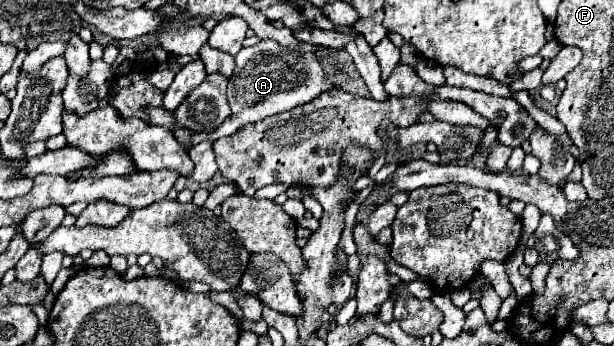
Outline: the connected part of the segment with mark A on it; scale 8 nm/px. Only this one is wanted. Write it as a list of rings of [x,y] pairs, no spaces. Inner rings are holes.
[[[262,39],[258,45],[250,49],[240,49],[236,55],[236,67],[228,81],[228,99],[230,107],[234,111],[232,119],[222,123],[214,135],[202,135],[192,133],[192,145],[200,141],[216,141],[220,137],[228,137],[240,127],[256,121],[264,121],[266,117],[278,115],[282,111],[288,111],[296,105],[304,105],[314,101],[322,91],[332,87],[336,83],[336,75],[344,73],[342,69],[336,69],[334,73],[328,71],[328,63],[324,57],[320,57],[314,51],[294,51],[278,45],[274,39]]]

